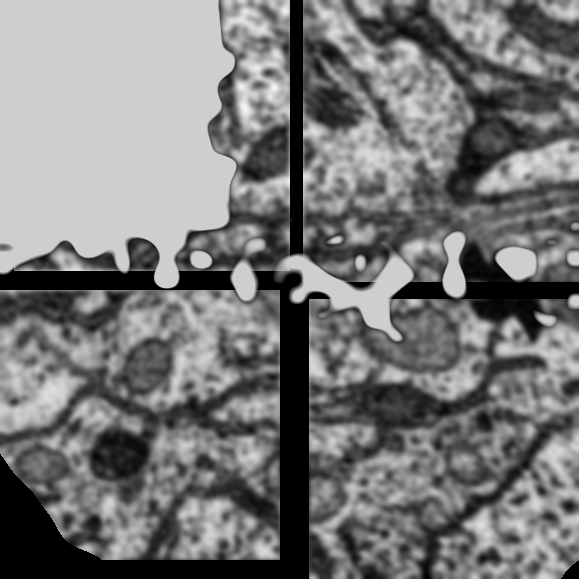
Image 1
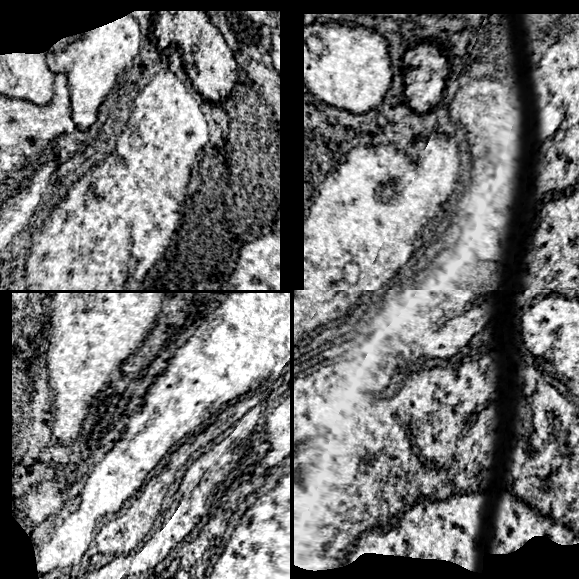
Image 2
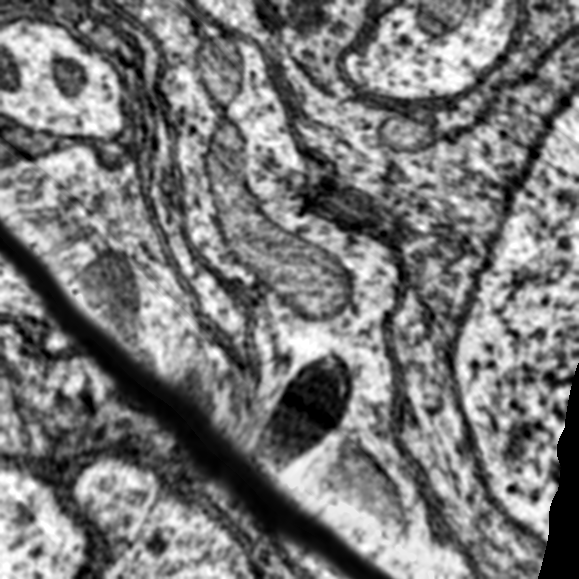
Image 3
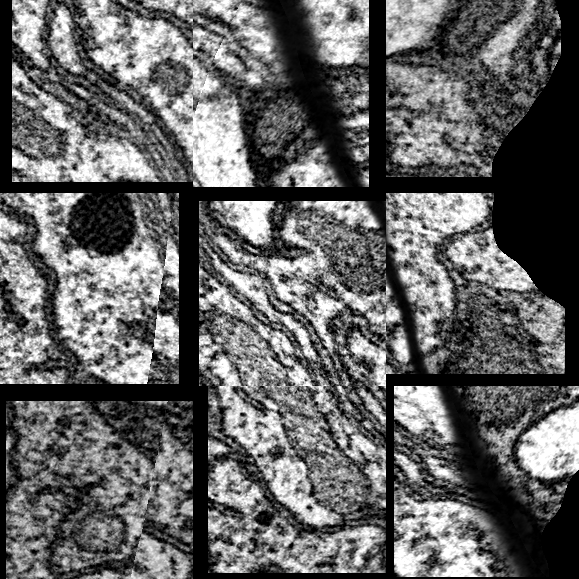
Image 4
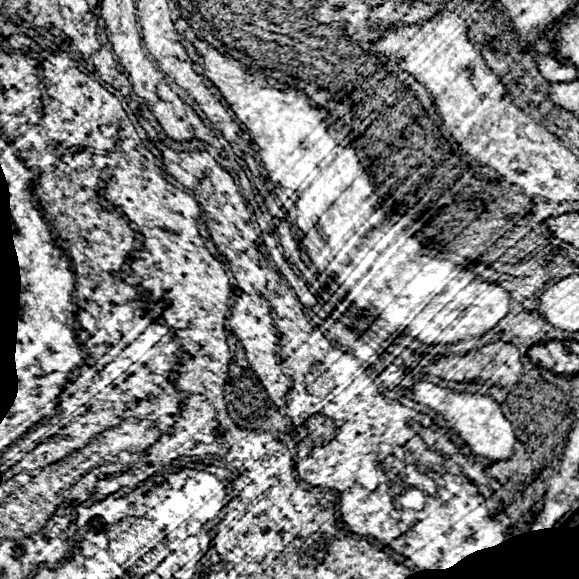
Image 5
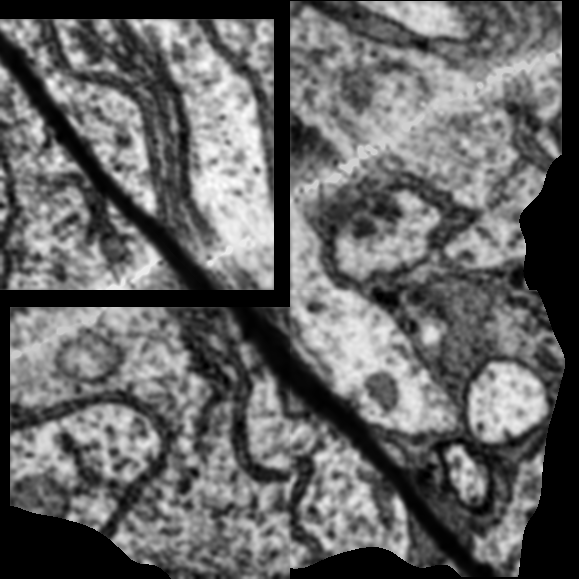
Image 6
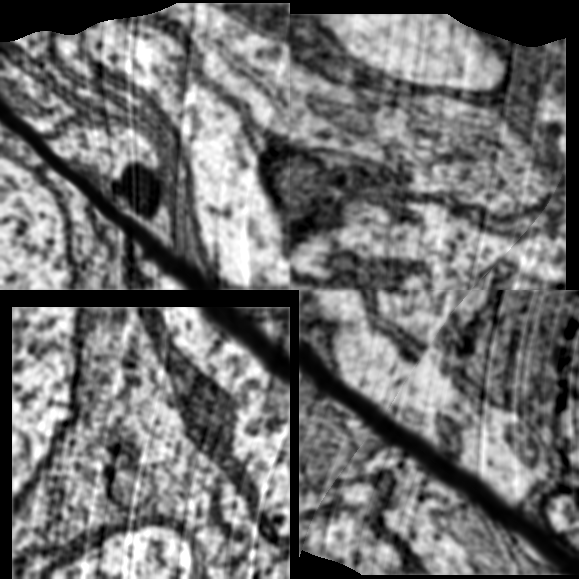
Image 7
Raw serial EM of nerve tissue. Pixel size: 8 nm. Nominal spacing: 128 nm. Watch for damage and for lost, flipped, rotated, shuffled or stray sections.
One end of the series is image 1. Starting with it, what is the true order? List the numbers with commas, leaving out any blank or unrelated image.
1, 3, 4, 7, 6, 2, 5

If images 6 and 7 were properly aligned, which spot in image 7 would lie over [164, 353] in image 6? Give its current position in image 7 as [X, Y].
[182, 478]

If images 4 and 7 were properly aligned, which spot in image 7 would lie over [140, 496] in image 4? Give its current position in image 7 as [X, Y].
[181, 457]

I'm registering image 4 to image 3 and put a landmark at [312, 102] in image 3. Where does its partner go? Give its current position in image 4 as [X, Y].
[230, 491]

